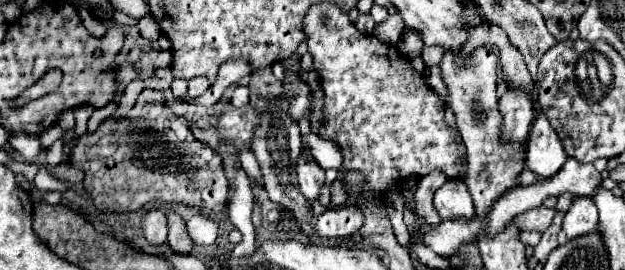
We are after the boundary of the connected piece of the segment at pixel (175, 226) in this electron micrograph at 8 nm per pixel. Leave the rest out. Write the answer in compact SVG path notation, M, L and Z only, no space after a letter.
M169 214L169 248L175 254L189 254L193 248L193 242L185 230L185 222L175 214Z

